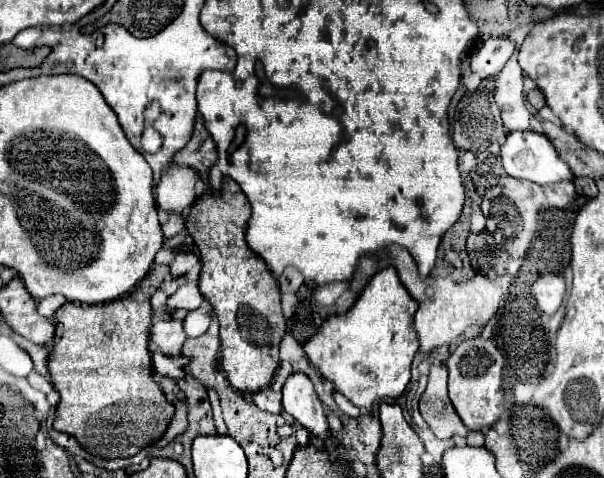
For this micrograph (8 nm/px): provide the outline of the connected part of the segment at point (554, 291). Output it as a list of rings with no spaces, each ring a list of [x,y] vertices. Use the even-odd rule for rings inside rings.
[[[542,274],[534,284],[530,294],[534,294],[534,304],[538,312],[552,316],[564,300],[564,292],[566,292],[566,284],[564,278],[558,274]]]

